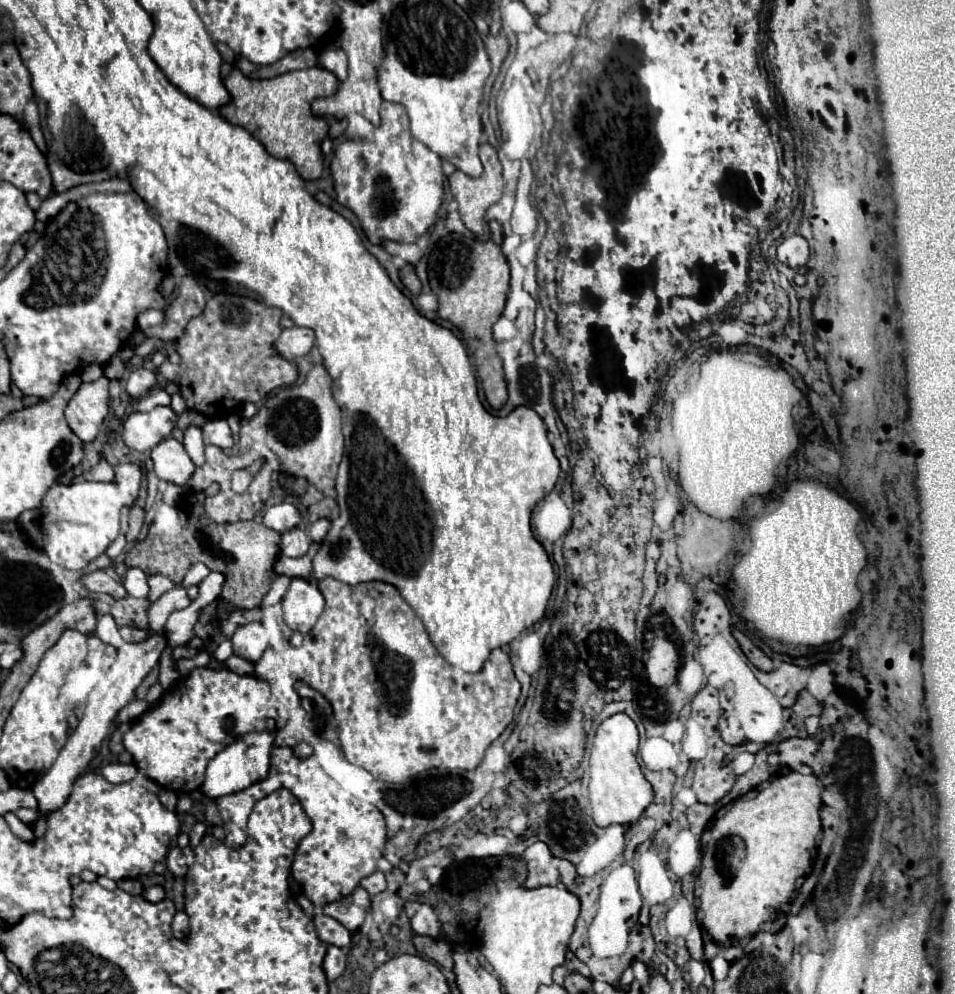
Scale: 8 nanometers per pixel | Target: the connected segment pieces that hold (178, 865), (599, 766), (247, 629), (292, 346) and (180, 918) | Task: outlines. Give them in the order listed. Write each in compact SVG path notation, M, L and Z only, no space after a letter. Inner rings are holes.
M171 848L167 854L167 868L175 876L185 876L193 866L193 850L191 848Z
M615 714L607 718L595 734L589 760L589 802L593 810L593 820L601 828L611 824L633 824L653 802L653 788L643 778L635 758L637 746L639 732L635 722L627 714Z
M259 622L247 624L237 628L237 632L231 638L233 642L233 652L249 662L257 662L267 648L267 634L265 628Z
M293 326L293 328L285 328L281 332L281 336L275 340L273 348L275 348L277 356L281 356L285 360L295 360L295 358L309 354L313 344L315 344L313 330Z
M177 912L173 918L173 938L185 940L189 934L189 916L185 912Z

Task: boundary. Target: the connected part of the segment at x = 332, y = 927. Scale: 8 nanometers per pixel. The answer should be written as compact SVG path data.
M325 914L315 916L315 930L325 944L333 944L339 948L345 948L351 944L351 932L331 916L325 916Z

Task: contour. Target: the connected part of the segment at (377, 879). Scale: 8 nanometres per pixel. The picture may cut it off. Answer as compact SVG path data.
M375 872L375 874L371 874L371 876L367 876L367 878L363 878L363 882L361 882L361 886L373 896L373 894L379 894L379 892L383 892L385 888L387 888L387 882L385 882L385 874L383 872Z

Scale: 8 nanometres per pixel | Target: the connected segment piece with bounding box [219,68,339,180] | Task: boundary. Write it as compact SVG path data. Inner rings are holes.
M233 68L233 72L225 78L223 84L231 96L231 100L219 108L219 114L225 120L229 120L231 124L243 126L247 132L251 132L267 148L267 152L271 156L289 160L297 168L297 172L303 180L317 180L321 176L321 172L323 172L321 140L327 136L329 124L325 118L315 118L311 114L311 102L315 98L327 98L327 96L337 92L339 82L331 72L313 68L313 70L293 70L293 72L281 74L277 78L271 78L271 80L251 80L251 78L245 78L241 72L237 72L237 68Z

